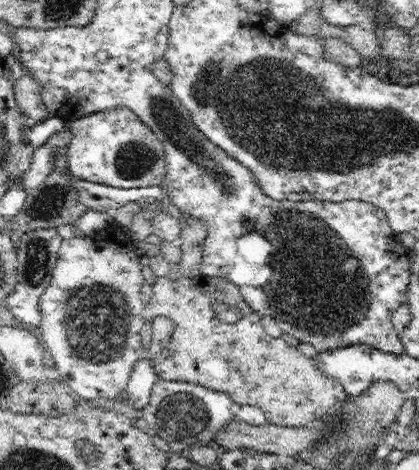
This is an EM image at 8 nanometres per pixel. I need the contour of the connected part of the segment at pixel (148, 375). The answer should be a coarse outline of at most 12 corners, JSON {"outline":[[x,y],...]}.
{"outline":[[139,359],[126,387],[136,410],[148,405],[157,380],[154,361]]}

